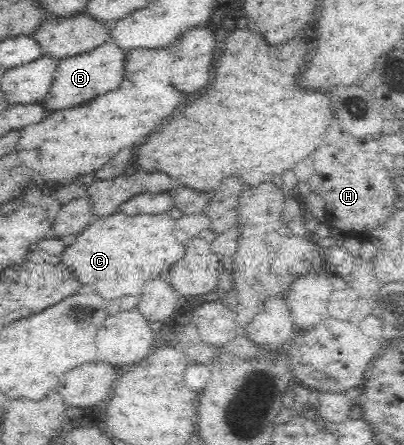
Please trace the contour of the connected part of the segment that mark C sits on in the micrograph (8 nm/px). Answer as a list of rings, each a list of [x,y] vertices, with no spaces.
[[[118,210],[107,217],[96,217],[74,240],[74,244],[66,248],[62,262],[84,284],[92,284],[92,290],[106,300],[140,294],[144,284],[162,271],[162,266],[164,270],[170,269],[185,255],[185,245],[172,234],[176,222],[167,212],[128,216]]]

